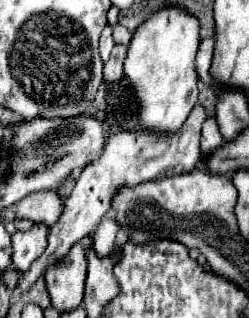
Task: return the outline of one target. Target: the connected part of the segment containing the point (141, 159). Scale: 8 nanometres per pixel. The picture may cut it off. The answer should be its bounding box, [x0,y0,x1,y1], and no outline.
[19,105,205,291]

